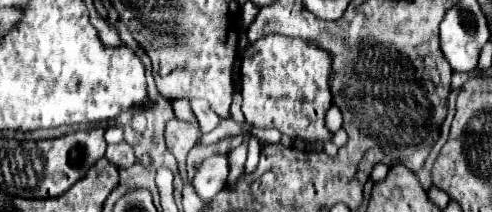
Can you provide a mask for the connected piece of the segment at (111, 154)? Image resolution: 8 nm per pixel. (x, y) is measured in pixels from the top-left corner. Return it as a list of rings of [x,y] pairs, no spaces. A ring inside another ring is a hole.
[[[120,142],[116,146],[108,146],[106,150],[106,158],[116,164],[118,168],[130,168],[136,164],[136,156],[132,152],[132,146],[126,142]]]

